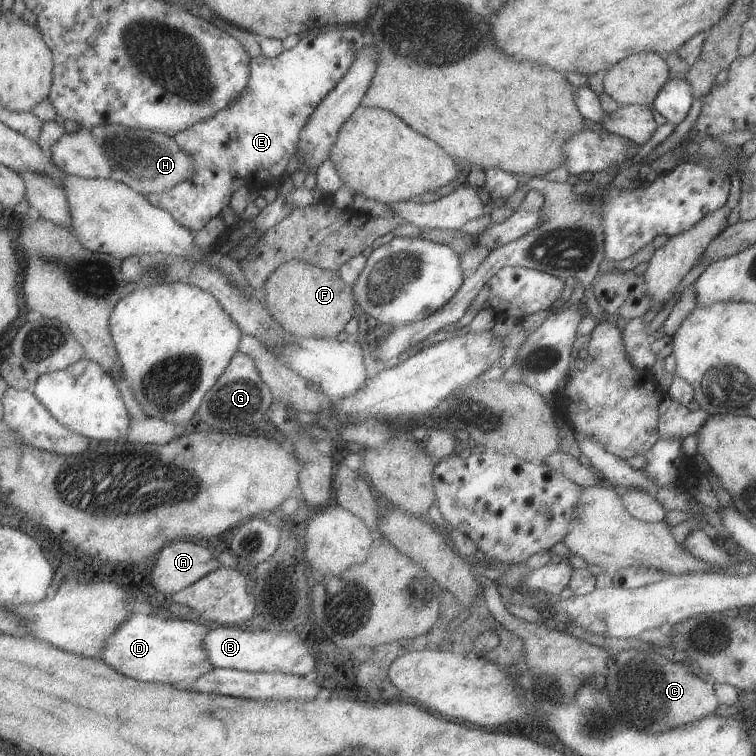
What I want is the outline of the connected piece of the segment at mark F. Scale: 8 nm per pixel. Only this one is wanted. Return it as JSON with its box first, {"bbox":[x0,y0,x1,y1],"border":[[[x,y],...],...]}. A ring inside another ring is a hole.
{"bbox":[265,260,355,338],"border":[[[305,260],[281,265],[265,282],[265,303],[283,328],[295,336],[335,338],[355,316],[355,291],[339,271],[325,270]]]}

